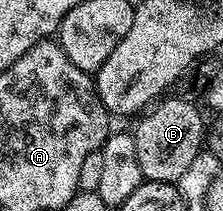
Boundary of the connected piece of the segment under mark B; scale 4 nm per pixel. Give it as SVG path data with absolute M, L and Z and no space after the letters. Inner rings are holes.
M168 97L158 100L140 118L142 121L138 123L137 129L132 130L141 176L146 181L180 182L183 171L191 167L195 155L202 153L203 142L207 137L207 121L205 125L200 111L181 97Z

